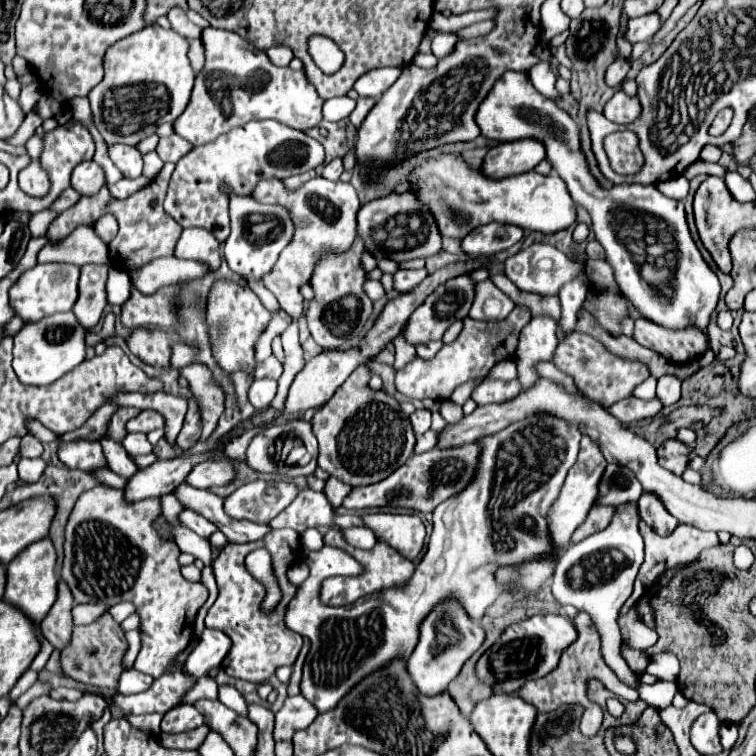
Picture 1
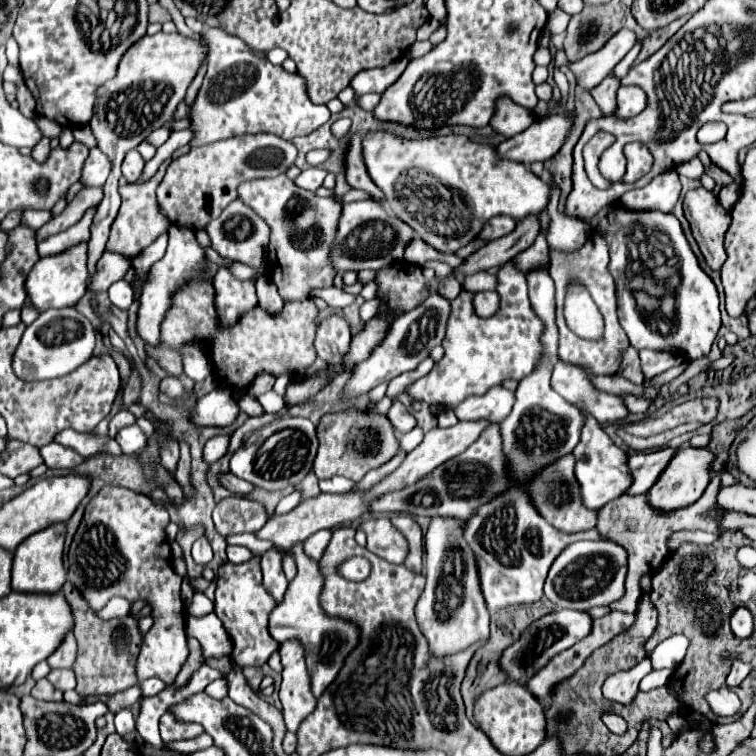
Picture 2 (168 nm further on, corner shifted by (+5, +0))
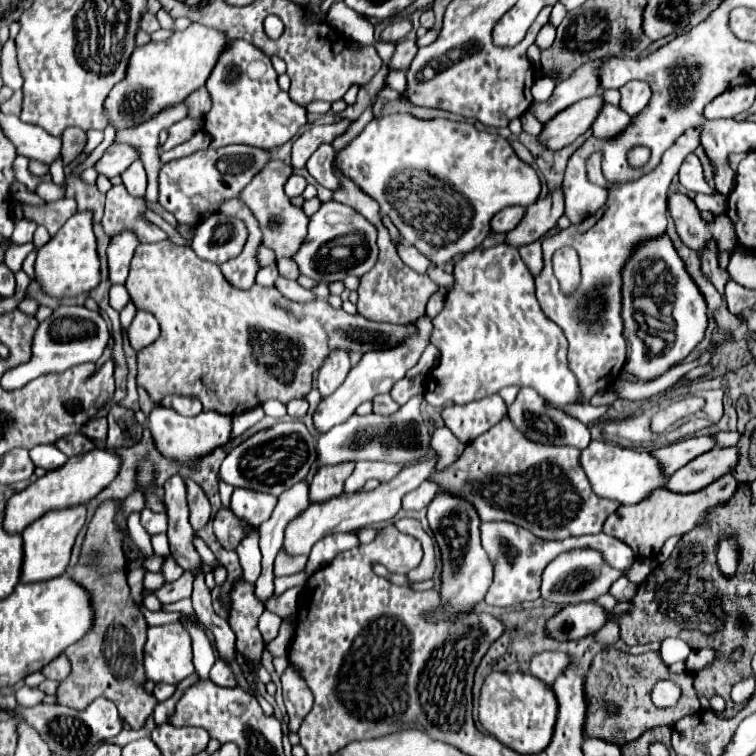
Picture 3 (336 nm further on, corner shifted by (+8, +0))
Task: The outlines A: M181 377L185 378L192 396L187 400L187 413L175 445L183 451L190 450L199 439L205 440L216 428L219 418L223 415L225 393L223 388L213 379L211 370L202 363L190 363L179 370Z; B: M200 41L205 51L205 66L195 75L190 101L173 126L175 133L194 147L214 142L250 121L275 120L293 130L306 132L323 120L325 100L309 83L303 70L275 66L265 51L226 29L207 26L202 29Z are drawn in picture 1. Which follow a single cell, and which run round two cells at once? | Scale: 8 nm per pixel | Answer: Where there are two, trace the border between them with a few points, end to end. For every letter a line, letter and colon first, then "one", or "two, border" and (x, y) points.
A: two, border (193, 395), (199, 408), (201, 438)
B: one

